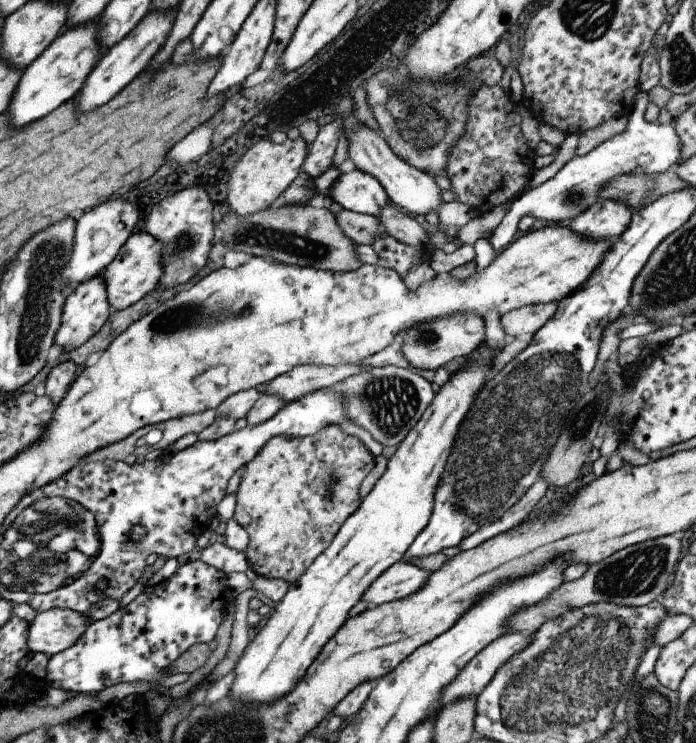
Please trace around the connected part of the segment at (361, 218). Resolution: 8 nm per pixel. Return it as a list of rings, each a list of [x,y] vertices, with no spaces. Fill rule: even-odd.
[[[343,208],[333,216],[341,232],[357,245],[370,245],[377,233],[383,231],[377,217]]]

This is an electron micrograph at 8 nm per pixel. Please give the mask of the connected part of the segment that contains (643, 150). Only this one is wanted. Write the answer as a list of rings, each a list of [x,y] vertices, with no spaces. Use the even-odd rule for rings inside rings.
[[[637,91],[623,132],[602,142],[585,156],[573,157],[553,177],[535,188],[527,188],[519,197],[511,200],[510,207],[499,224],[485,238],[492,249],[498,253],[511,243],[517,232],[517,223],[523,216],[533,216],[537,220],[559,224],[565,218],[571,220],[576,214],[588,209],[588,206],[601,201],[598,192],[611,177],[623,173],[649,176],[670,170],[680,158],[680,140],[671,124],[650,124],[643,119],[647,103],[646,93]]]

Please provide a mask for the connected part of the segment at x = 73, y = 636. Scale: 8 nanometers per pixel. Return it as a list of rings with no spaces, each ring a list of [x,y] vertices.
[[[69,609],[37,613],[27,627],[28,649],[47,656],[73,646],[88,627],[88,616]]]

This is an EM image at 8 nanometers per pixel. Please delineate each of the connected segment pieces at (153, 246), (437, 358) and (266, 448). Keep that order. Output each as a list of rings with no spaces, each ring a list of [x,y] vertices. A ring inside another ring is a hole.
[[[147,231],[131,233],[127,237],[116,257],[101,272],[111,309],[123,310],[137,300],[143,299],[149,291],[158,286],[162,277],[160,258],[163,248],[161,241],[154,239]]]
[[[467,311],[456,312],[407,327],[403,332],[400,351],[409,366],[435,371],[439,366],[445,367],[448,362],[457,358],[467,357],[474,348],[483,344],[484,338],[484,326],[480,316]]]
[[[337,425],[322,428],[321,431],[308,437],[288,437],[285,435],[272,436],[260,448],[260,451],[243,466],[240,483],[236,490],[236,503],[232,519],[245,529],[248,534],[248,543],[243,554],[248,562],[248,567],[257,575],[265,578],[281,578],[288,583],[295,583],[297,579],[309,568],[309,565],[329,546],[331,539],[336,535],[341,524],[359,506],[359,485],[363,478],[373,468],[374,456],[363,446],[363,443],[355,437],[347,436]]]

